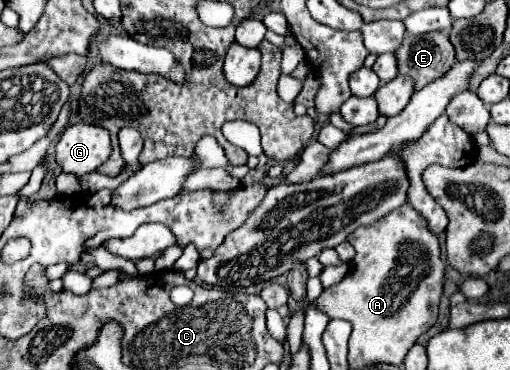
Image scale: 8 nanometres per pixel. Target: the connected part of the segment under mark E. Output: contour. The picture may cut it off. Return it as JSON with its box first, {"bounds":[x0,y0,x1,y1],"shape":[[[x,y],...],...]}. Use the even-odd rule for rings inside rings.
{"bounds":[394,31,454,91],"shape":[[[442,31],[418,37],[406,33],[394,55],[398,61],[398,73],[412,77],[416,91],[442,77],[454,65],[452,43]]]}

